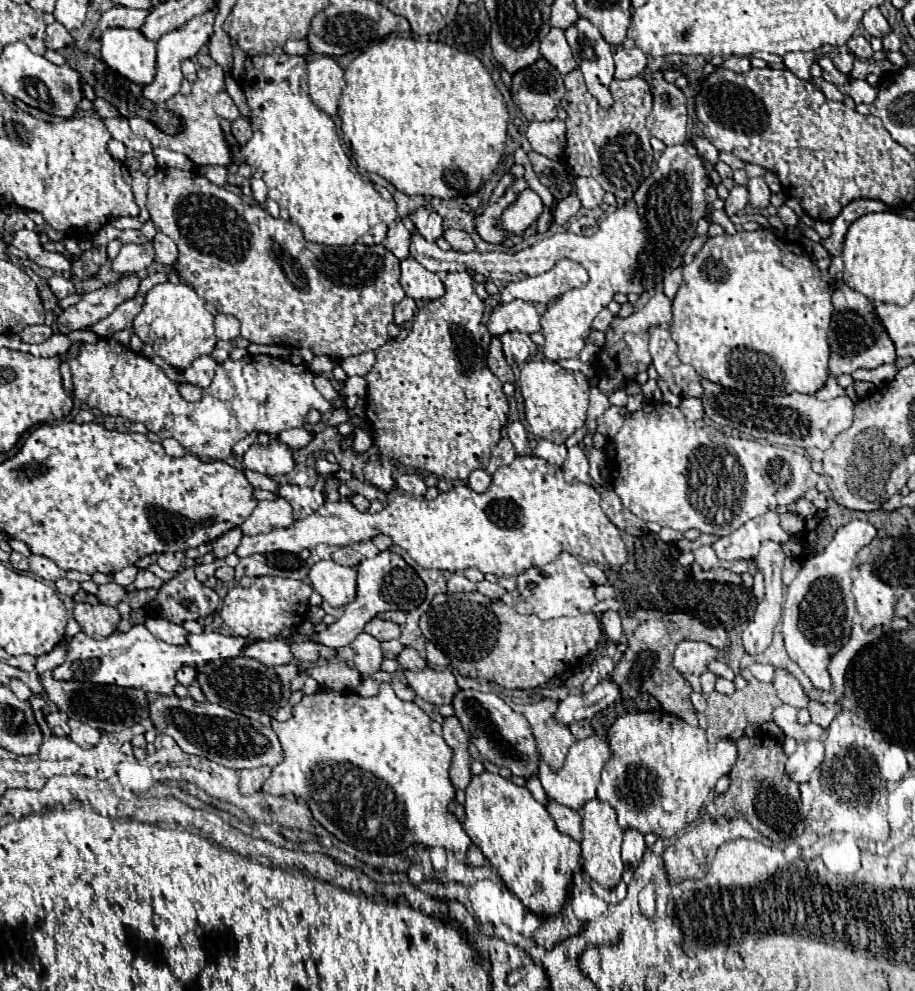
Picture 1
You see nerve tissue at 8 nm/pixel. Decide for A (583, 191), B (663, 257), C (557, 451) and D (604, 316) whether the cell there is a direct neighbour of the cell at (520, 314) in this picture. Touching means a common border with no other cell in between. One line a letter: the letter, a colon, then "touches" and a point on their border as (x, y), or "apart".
A: apart
B: touches (539, 321)
C: apart
D: apart

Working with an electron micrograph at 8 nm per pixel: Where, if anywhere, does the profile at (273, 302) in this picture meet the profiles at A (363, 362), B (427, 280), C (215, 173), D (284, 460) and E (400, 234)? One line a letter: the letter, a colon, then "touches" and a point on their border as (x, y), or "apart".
A: touches (357, 354)
B: touches (399, 278)
C: touches (209, 180)
D: apart
E: touches (391, 252)

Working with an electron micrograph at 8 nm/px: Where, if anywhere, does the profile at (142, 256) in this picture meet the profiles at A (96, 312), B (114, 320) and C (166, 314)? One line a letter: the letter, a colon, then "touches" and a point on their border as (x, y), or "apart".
A: touches (130, 273)
B: apart
C: apart

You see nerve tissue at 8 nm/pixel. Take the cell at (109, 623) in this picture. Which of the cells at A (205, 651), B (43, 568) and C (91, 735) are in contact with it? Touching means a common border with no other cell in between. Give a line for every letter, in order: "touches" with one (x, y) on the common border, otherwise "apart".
A: touches (95, 638)
B: apart
C: apart

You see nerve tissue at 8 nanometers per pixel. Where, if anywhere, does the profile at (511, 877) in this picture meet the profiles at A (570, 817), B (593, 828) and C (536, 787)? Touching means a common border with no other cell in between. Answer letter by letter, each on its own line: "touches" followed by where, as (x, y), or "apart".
A: touches (558, 828)
B: touches (580, 849)
C: touches (533, 796)

